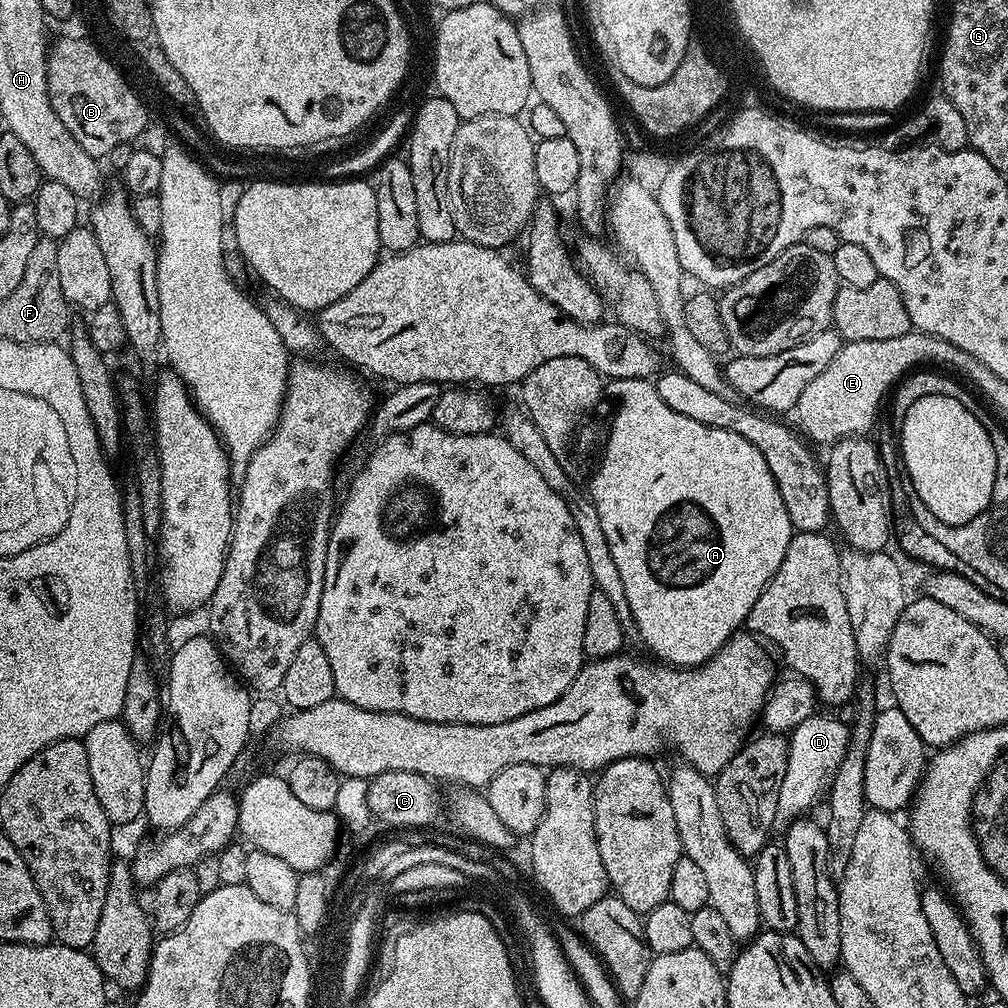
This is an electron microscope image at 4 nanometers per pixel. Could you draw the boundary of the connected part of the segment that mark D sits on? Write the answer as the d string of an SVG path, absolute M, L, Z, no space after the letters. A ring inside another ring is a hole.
M813 714L806 718L788 736L788 761L786 762L786 778L782 778L782 786L778 786L778 810L776 823L787 826L793 820L803 817L812 802L825 795L832 783L832 775L838 770L842 758L848 749L850 728L847 723L835 720L832 716Z

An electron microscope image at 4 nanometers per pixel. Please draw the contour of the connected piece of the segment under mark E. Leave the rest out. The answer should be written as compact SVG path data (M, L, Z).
M913 330L902 334L902 338L878 338L874 342L849 340L841 343L838 354L834 354L830 361L830 366L826 366L826 370L822 370L822 374L818 374L818 378L814 378L814 382L810 382L810 386L806 386L806 390L802 390L798 398L794 417L800 423L799 431L809 441L812 439L814 443L825 446L831 446L847 436L868 434L880 399L900 379L903 381L912 372L911 368L916 368L919 364L941 364L944 368L953 368L965 376L963 379L977 393L986 390L990 398L998 398L998 402L1004 404L1002 378L998 378L998 374L994 374L990 366L982 366L982 362L978 362L974 354L958 350L958 346L954 346L954 342L946 342L946 338Z

